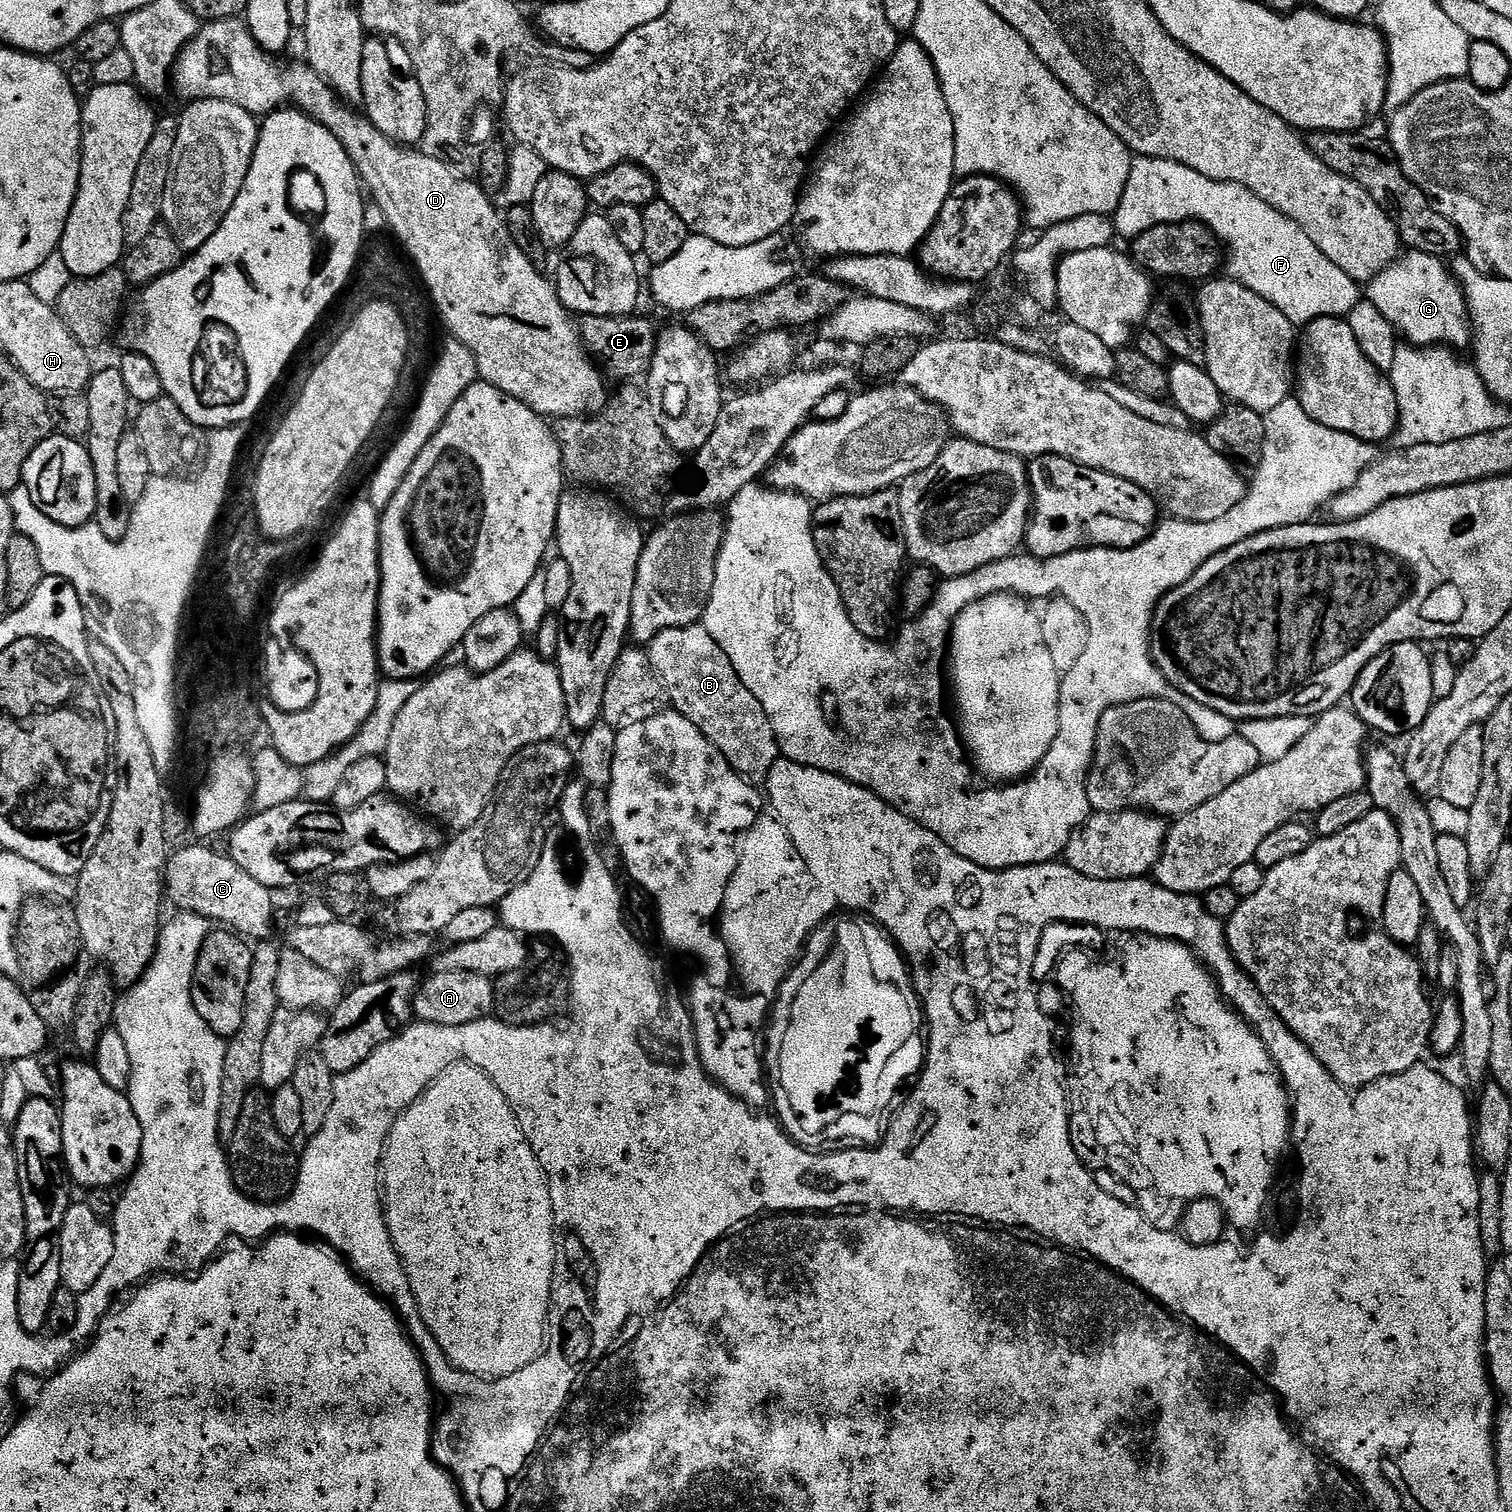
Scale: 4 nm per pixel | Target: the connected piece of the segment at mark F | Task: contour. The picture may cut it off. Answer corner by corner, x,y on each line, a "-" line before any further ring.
1149,156
1133,159
1124,193
1114,213
1115,235
1135,238
1159,224
1181,224
1183,220
1203,224
1226,248
1228,246
1232,259
1226,262
1227,275
1282,310
1293,326
1303,326
1318,318
1347,317
1362,301
1361,285
1350,278
1346,270
1338,270
1338,266
1334,266
1334,262
1330,262
1330,258
1326,258
1326,254
1310,242
1310,238
1293,220
1262,202
1262,198
1242,185
1211,180
1198,174
1198,170
1190,170
1178,162
1155,160

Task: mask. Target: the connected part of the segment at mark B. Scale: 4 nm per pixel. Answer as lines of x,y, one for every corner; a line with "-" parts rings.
694,623
688,628
668,628
650,641
646,651
660,683
666,689
667,699
672,699
671,707
694,722
698,730
702,730
708,741
728,759
729,766
735,772
745,778
753,778
752,776
763,777
772,769
772,764
781,755
781,751
776,743
774,730
766,718
766,710
762,710
762,702
758,702
758,698
754,698
754,694
746,690
730,658
726,658
722,646
718,646
718,642
710,638
703,626

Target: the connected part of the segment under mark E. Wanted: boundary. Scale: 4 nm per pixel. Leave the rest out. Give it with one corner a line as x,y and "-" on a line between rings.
641,314
631,316
580,316
578,335
591,359
609,377
617,376
620,382
632,382
635,376
643,377
651,366
655,354
658,328

